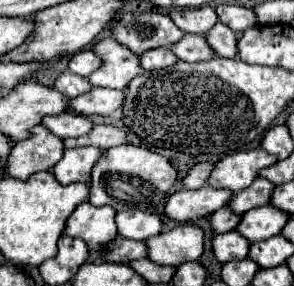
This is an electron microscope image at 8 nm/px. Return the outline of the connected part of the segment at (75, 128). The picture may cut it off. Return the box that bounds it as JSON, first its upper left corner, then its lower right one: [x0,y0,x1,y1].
[42,112,92,138]

